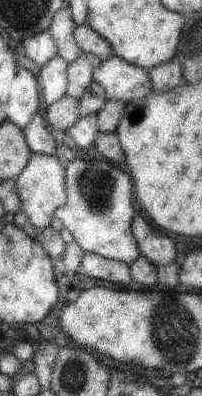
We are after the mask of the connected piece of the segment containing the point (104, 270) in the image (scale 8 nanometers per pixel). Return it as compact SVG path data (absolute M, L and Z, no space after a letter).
M84 254L80 264L80 272L92 277L92 279L108 281L114 285L128 285L130 283L130 271L128 271L126 263L98 254Z

